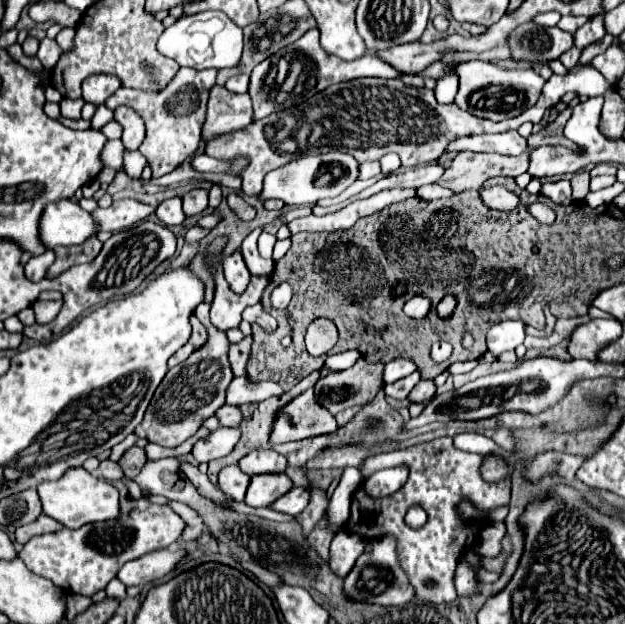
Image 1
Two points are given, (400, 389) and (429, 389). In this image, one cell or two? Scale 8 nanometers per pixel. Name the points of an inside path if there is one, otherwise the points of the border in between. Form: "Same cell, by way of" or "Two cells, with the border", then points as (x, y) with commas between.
Two cells, with the border (408, 398), (409, 394), (411, 393), (411, 390), (413, 390), (413, 388), (420, 382), (420, 379)

